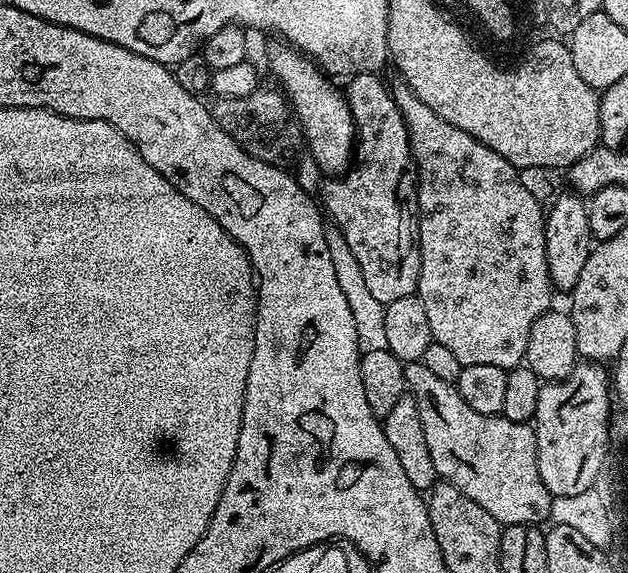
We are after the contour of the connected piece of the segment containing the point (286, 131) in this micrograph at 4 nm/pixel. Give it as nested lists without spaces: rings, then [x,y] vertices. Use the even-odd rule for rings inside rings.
[[[259,86],[245,98],[218,98],[213,102],[214,120],[245,152],[252,154],[252,158],[286,166],[303,151],[302,127],[281,91],[269,92],[266,86]]]

